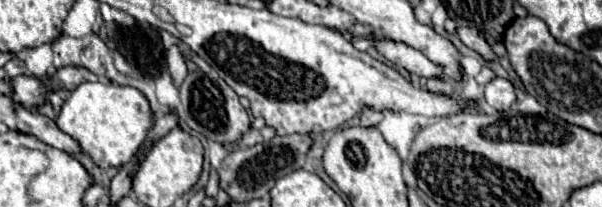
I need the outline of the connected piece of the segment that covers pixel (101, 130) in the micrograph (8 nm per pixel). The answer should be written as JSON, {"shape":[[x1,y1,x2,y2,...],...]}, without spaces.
{"shape":[[85,82,77,90,69,94,65,100,59,116,57,126,73,136,85,154,93,158,93,162,101,168,109,166,123,166,127,164,143,140,147,138,147,132,153,124,153,112,149,108,149,102,143,92,131,86,119,86,113,82]]}

